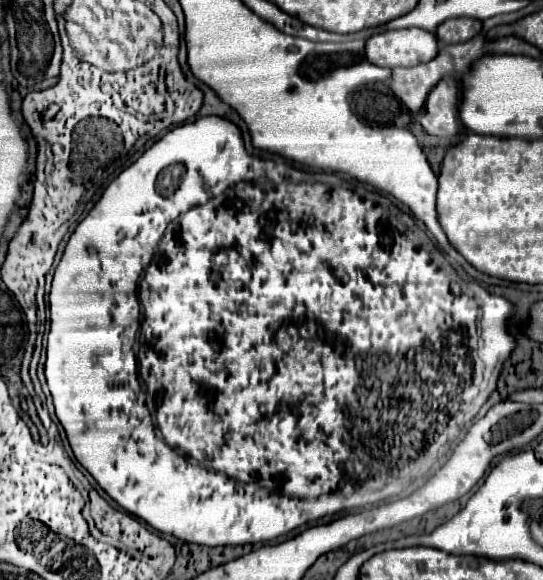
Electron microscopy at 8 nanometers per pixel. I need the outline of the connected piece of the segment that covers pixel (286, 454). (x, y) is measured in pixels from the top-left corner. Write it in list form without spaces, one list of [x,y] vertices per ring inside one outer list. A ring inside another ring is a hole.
[[[203,116],[169,130],[145,150],[137,162],[127,166],[105,188],[99,202],[77,224],[53,274],[49,292],[51,328],[45,378],[55,414],[67,430],[75,458],[129,514],[143,518],[157,532],[171,534],[183,542],[203,546],[269,542],[323,516],[363,508],[365,504],[377,504],[401,494],[415,478],[423,478],[439,456],[451,450],[451,444],[465,426],[467,408],[481,388],[481,398],[489,398],[497,388],[497,376],[503,364],[515,350],[515,338],[507,330],[507,320],[515,316],[515,304],[501,296],[495,298],[495,294],[489,294],[481,286],[471,286],[469,290],[473,298],[463,292],[457,272],[429,234],[405,224],[401,210],[387,196],[353,188],[345,180],[323,182],[319,174],[307,174],[285,162],[253,156],[245,148],[237,124],[221,116]],[[163,186],[179,188],[163,198]],[[137,282],[139,304],[143,306],[139,330],[135,310]],[[475,350],[485,364],[483,386],[475,382],[475,374],[479,372],[473,370],[471,376],[465,372],[465,368],[473,368]]]

